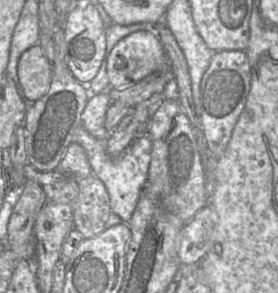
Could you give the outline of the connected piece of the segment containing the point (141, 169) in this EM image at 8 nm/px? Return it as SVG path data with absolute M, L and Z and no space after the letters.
M78 121L76 140L72 143L80 145L87 156L88 163L94 175L105 185L109 198L112 215L110 215L106 228L127 223L132 217L137 204L141 198L142 190L148 177L148 170L151 161L152 142L147 136L141 136L118 157L111 157L106 151L106 140L98 139L91 135Z

